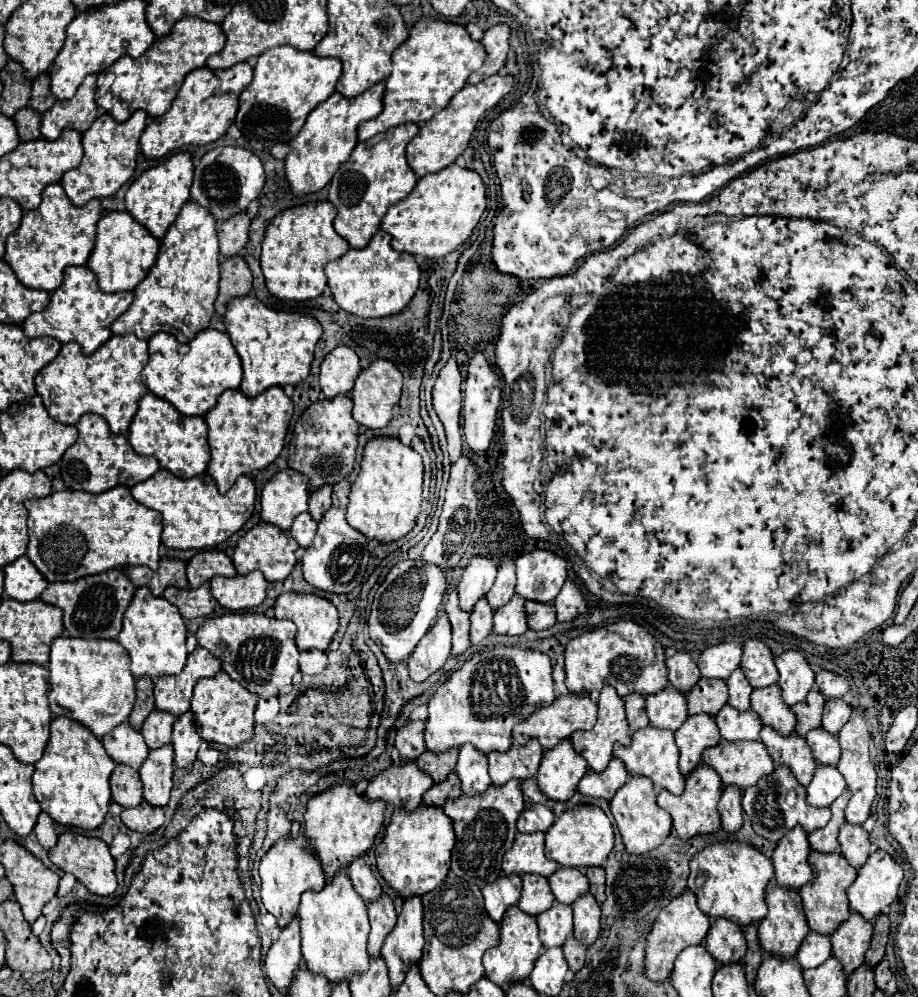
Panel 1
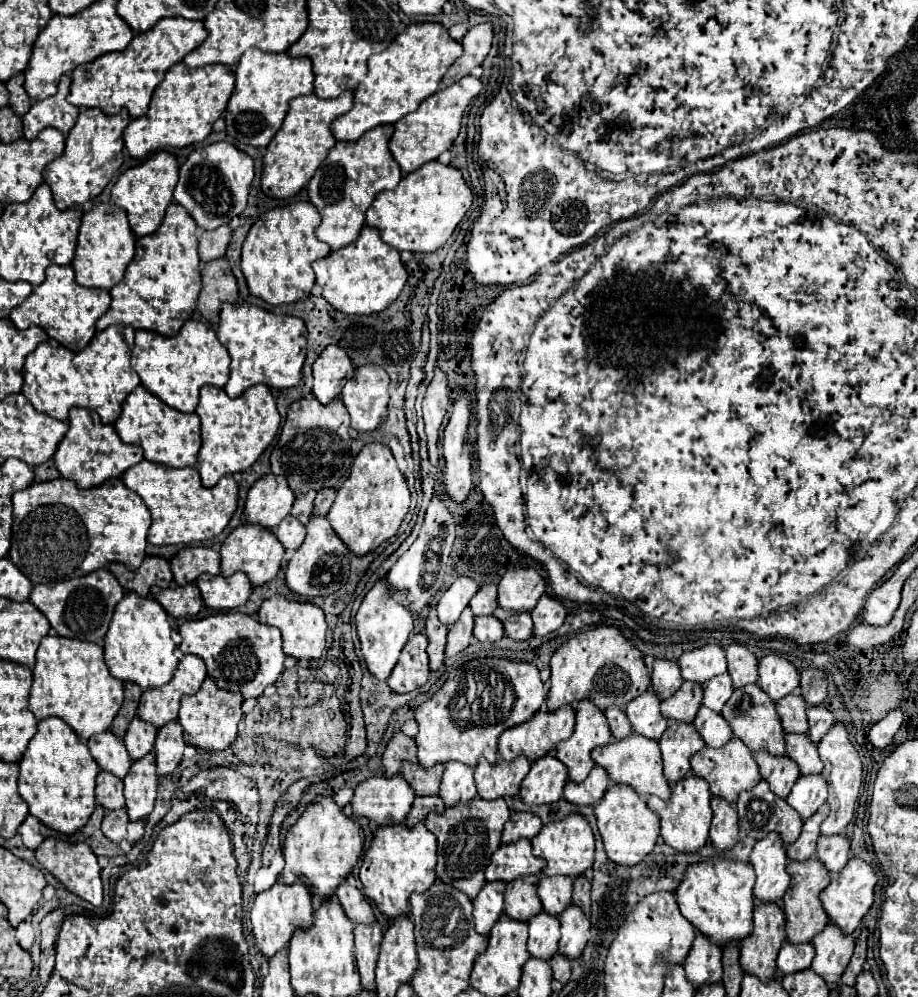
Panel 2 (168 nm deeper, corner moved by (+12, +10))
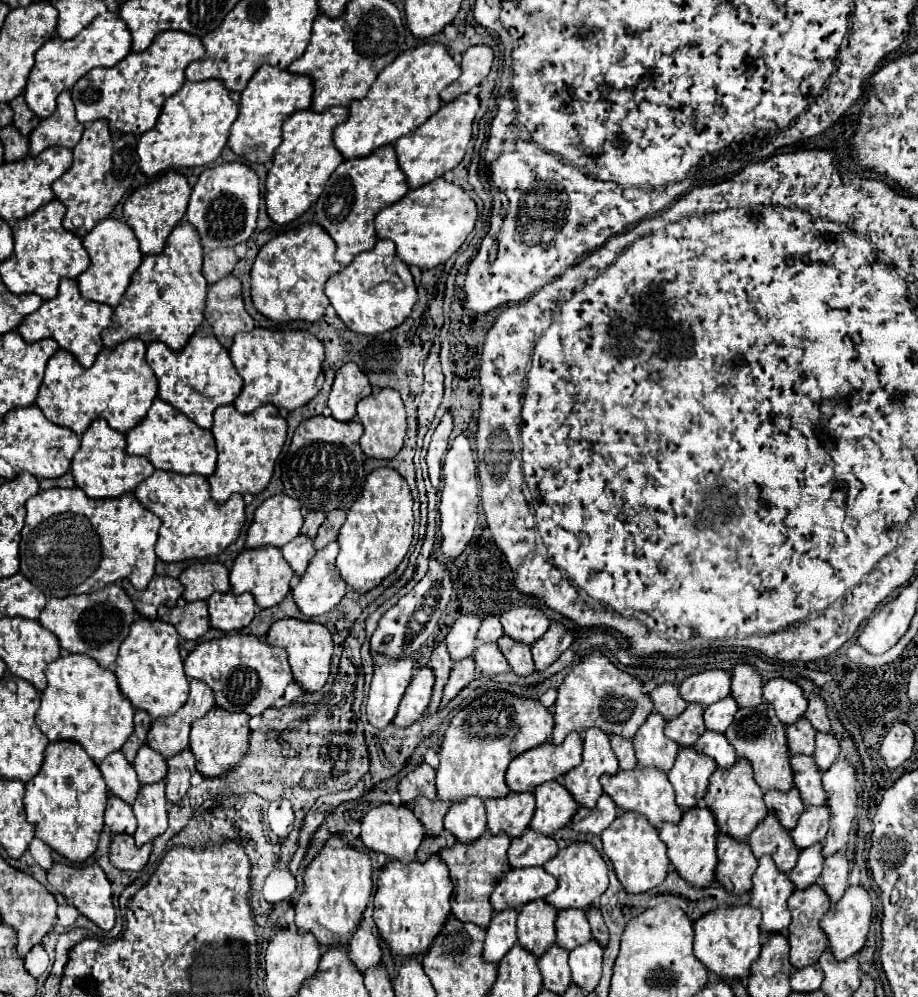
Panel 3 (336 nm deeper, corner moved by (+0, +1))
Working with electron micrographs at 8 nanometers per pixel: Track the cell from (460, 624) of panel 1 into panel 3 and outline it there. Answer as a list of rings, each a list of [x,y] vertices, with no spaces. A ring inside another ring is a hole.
[[[440,642],[434,652],[432,652],[432,658],[430,658],[430,666],[436,674],[436,684],[434,684],[434,694],[432,694],[432,702],[428,706],[430,712],[436,712],[436,708],[440,706],[440,700],[442,700],[442,690],[448,682],[448,674],[452,670],[452,658],[448,654],[448,648],[446,648],[446,642]]]

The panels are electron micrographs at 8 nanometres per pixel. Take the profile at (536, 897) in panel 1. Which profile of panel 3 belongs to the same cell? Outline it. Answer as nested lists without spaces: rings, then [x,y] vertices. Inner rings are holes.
[[[546,900],[528,902],[518,914],[518,942],[534,956],[542,956],[556,940],[554,920],[556,910]]]

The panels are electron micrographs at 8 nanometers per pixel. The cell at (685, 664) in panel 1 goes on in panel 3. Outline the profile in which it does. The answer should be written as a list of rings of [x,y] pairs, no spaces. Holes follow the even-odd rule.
[[[664,682],[656,690],[652,690],[650,698],[654,702],[654,712],[662,714],[666,720],[676,718],[688,706],[688,702],[684,702],[684,698],[680,696],[678,686],[670,682]]]

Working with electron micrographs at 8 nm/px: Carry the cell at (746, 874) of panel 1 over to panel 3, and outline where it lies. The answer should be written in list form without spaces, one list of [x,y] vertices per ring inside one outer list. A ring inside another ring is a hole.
[[[750,904],[722,906],[694,920],[694,954],[722,980],[748,976],[750,964],[760,956],[760,910]]]

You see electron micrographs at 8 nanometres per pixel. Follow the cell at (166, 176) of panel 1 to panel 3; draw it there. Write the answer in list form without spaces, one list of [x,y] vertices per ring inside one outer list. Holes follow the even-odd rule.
[[[164,172],[154,182],[136,188],[128,200],[124,202],[124,222],[134,230],[142,254],[158,254],[166,246],[166,238],[174,230],[174,226],[182,220],[190,198],[190,186],[184,174],[180,172]]]

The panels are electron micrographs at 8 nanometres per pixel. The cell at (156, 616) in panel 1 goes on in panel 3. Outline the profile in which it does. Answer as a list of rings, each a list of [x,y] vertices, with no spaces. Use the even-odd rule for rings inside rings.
[[[140,616],[132,626],[116,658],[114,674],[118,678],[122,694],[134,704],[144,708],[150,716],[174,714],[188,696],[188,678],[182,670],[182,658],[178,652],[178,632],[172,624],[162,620],[150,620]]]

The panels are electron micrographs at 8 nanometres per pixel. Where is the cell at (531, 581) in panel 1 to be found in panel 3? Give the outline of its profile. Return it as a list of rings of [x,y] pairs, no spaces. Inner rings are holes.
[[[530,604],[510,608],[508,612],[502,614],[500,620],[502,620],[504,632],[510,638],[526,644],[536,642],[550,626],[550,620],[546,618],[546,614],[540,608]]]

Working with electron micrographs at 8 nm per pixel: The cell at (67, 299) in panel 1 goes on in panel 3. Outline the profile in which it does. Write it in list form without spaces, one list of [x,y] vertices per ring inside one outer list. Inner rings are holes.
[[[62,278],[58,296],[52,300],[46,300],[36,312],[26,316],[22,320],[22,324],[18,326],[18,332],[26,342],[38,342],[42,338],[54,338],[62,350],[68,350],[70,354],[74,354],[74,358],[82,366],[90,368],[94,364],[98,352],[104,348],[100,334],[104,328],[108,328],[112,324],[112,316],[114,316],[114,308],[104,306],[100,302],[86,300],[78,290],[76,280]]]

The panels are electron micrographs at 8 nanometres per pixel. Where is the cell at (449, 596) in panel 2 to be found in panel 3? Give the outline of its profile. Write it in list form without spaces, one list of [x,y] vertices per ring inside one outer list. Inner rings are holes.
[[[468,612],[468,614],[460,614],[458,620],[452,624],[446,636],[446,644],[448,644],[448,652],[452,660],[462,660],[474,652],[476,632],[478,632],[480,622],[482,622],[480,614]]]

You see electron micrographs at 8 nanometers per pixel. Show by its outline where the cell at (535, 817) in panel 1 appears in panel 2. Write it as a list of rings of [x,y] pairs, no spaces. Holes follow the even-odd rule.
[[[528,811],[512,813],[502,831],[502,845],[508,845],[510,841],[520,841],[520,837],[532,839],[540,833],[540,829],[542,829],[542,823],[536,815]]]

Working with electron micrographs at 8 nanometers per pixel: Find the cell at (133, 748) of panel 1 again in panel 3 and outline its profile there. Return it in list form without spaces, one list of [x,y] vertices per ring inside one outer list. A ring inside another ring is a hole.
[[[120,750],[108,754],[108,758],[98,768],[100,768],[100,772],[102,772],[104,780],[106,780],[108,790],[112,794],[124,798],[124,802],[134,804],[136,794],[140,790],[140,782],[138,782],[136,770],[124,758],[124,754]]]

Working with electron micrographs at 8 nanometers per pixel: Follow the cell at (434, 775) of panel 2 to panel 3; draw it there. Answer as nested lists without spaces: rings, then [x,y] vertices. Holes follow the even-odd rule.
[[[418,796],[416,798],[416,804],[414,804],[414,814],[416,818],[426,826],[426,834],[440,834],[444,824],[444,814],[448,812],[450,808],[450,802],[442,802],[442,800],[428,800],[424,796]]]

